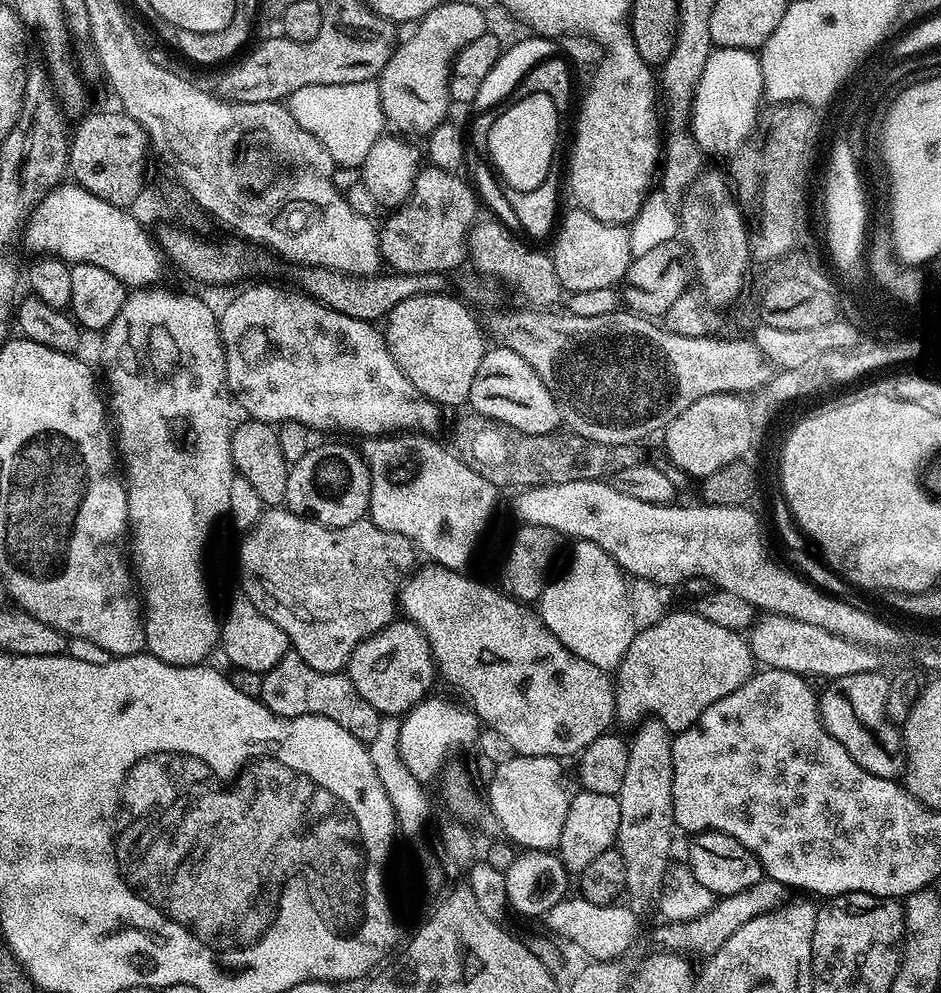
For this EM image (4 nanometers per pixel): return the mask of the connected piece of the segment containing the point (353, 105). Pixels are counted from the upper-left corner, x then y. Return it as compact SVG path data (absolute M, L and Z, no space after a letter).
M376 80L334 86L302 86L302 90L294 90L294 94L288 97L286 107L294 122L298 122L298 126L306 130L306 134L312 134L324 147L333 165L341 168L360 166L374 142L386 132L386 121L380 102L380 86Z

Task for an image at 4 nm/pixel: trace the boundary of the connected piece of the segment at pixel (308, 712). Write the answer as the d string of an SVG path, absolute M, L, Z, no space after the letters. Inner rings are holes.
M288 651L286 655L269 672L263 673L262 694L258 699L279 716L321 716L330 718L330 722L338 722L342 730L350 730L354 738L369 745L377 737L382 713L374 710L358 690L354 690L354 682L343 672L323 672L314 670L314 666L306 666L297 652Z

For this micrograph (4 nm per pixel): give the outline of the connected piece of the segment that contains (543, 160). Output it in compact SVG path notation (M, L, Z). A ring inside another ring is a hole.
M530 94L522 102L514 102L490 126L486 147L494 167L500 171L499 179L514 191L528 192L542 185L547 172L554 168L552 155L556 152L556 135L560 132L561 113L546 94Z

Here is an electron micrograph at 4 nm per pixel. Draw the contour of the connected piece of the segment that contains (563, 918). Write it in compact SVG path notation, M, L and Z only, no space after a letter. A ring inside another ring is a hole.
M567 896L550 908L544 923L555 933L580 948L591 961L606 962L619 959L636 934L637 913L624 904L592 903L581 896Z

